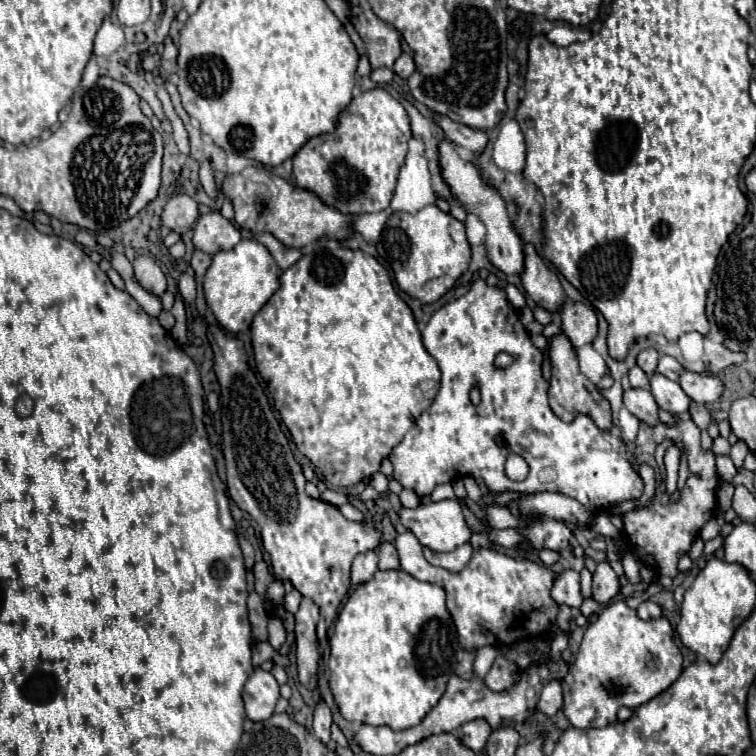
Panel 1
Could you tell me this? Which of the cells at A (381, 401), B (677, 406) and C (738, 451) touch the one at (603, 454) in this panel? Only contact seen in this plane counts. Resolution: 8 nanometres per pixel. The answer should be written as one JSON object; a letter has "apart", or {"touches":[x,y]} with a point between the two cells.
{"A":{"touches":[434,397]},"B":"apart","C":"apart"}

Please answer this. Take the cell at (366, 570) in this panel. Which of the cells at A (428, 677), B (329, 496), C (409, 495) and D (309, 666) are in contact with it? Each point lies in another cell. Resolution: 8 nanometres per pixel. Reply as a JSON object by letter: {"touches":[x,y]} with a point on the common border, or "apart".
{"A":{"touches":[366,581]},"B":"apart","C":"apart","D":"apart"}

